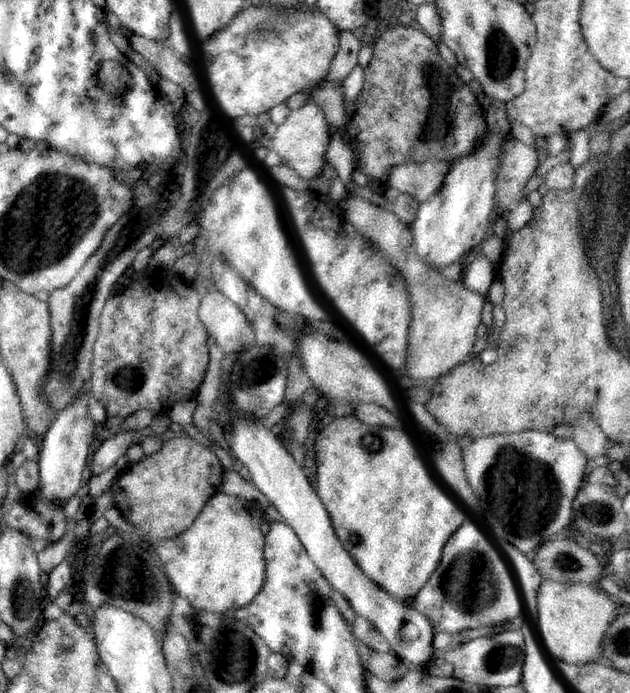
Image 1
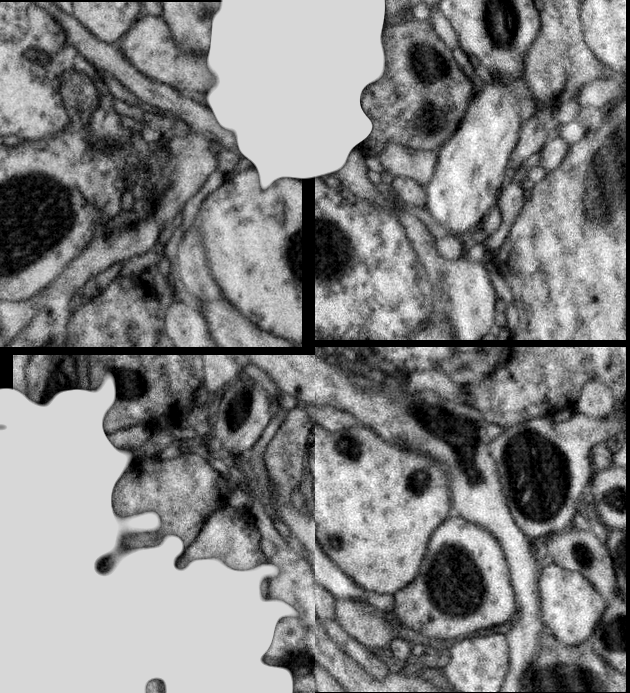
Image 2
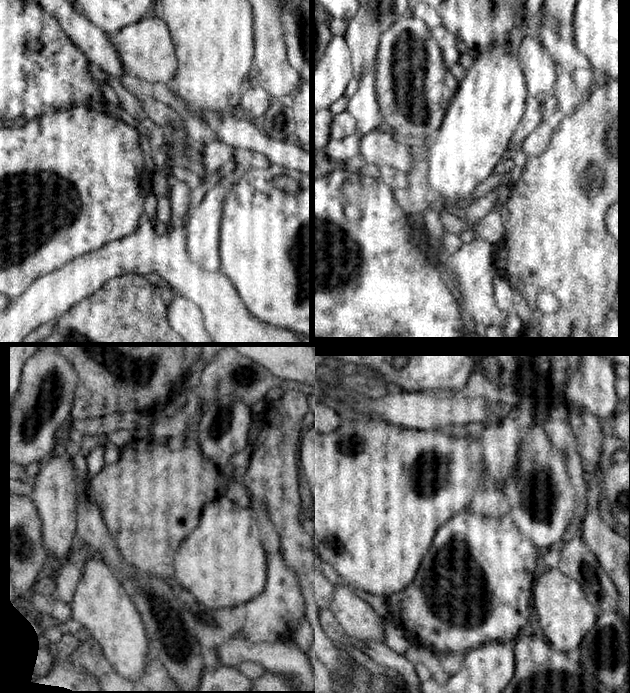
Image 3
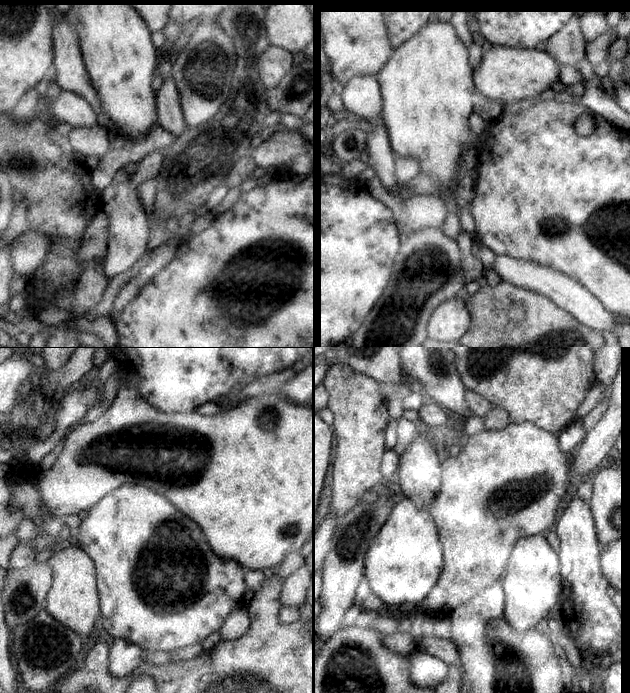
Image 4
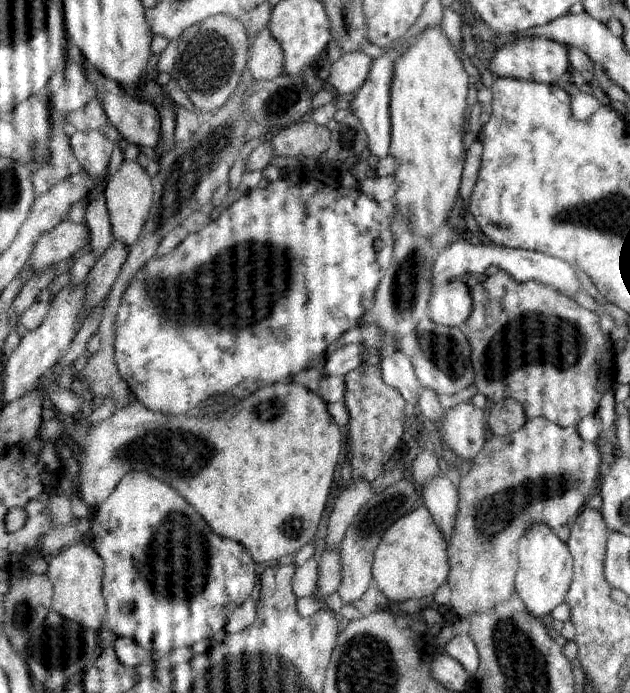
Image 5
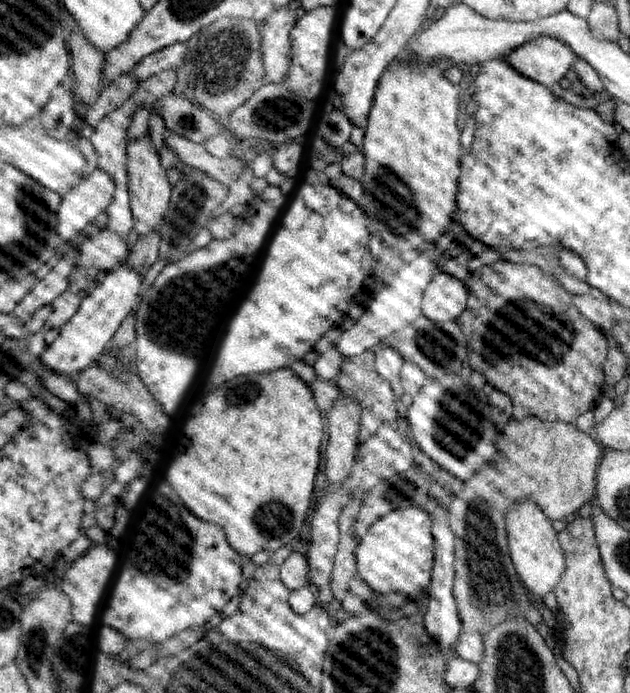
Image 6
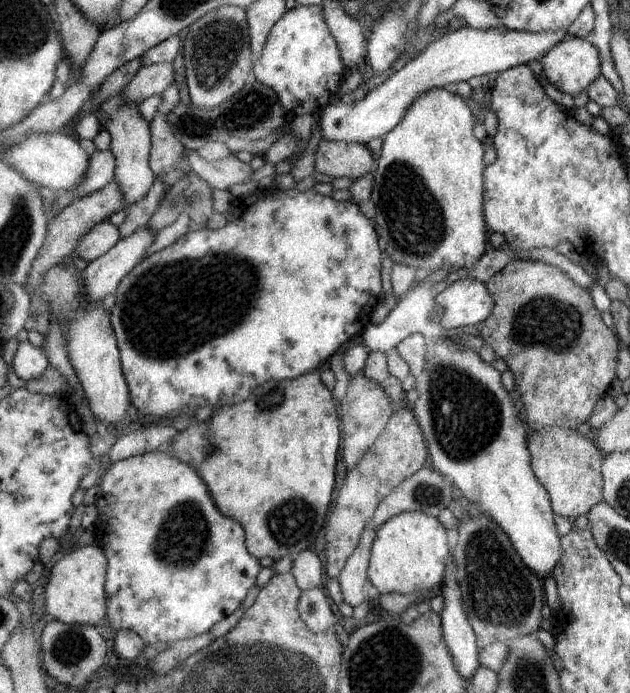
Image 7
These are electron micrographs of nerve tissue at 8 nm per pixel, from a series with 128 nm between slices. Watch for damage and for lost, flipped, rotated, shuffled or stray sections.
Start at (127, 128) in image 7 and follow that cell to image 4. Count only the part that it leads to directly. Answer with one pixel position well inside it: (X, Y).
(129, 227)

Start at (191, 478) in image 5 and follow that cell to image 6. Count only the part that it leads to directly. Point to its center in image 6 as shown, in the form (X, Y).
(204, 452)

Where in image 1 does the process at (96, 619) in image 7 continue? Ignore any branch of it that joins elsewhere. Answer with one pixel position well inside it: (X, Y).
(572, 617)

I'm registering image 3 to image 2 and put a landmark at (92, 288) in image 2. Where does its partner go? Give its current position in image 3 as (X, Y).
(98, 281)

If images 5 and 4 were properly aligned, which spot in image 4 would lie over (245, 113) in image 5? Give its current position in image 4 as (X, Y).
(243, 117)

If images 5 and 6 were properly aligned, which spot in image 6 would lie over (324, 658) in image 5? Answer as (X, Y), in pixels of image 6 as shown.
(313, 654)

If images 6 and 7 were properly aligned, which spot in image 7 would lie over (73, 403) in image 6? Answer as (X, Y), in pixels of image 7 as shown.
(57, 397)

